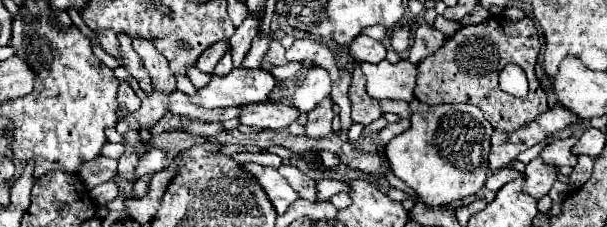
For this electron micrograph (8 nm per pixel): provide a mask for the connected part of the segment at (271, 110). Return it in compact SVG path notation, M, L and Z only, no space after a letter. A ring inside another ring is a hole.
M266 102L266 104L248 104L242 106L240 122L248 126L256 126L260 130L282 130L294 124L300 118L300 110L282 102Z

